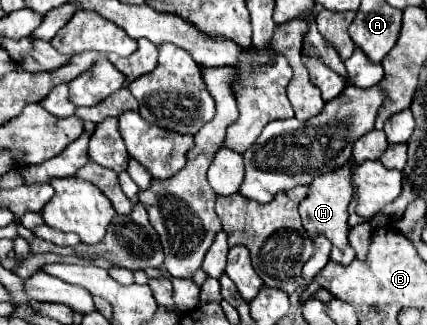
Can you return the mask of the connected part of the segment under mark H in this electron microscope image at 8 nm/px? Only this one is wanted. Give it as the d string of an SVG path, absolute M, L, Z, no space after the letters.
M349 164L341 166L339 170L321 174L319 178L315 178L311 182L311 192L299 204L299 214L301 214L303 228L307 230L307 234L311 238L325 236L339 250L345 250L349 246L349 242L347 242L347 232L349 232L349 226L347 226L347 206L349 206L349 202L353 198L353 188L351 188L349 180L351 180Z

